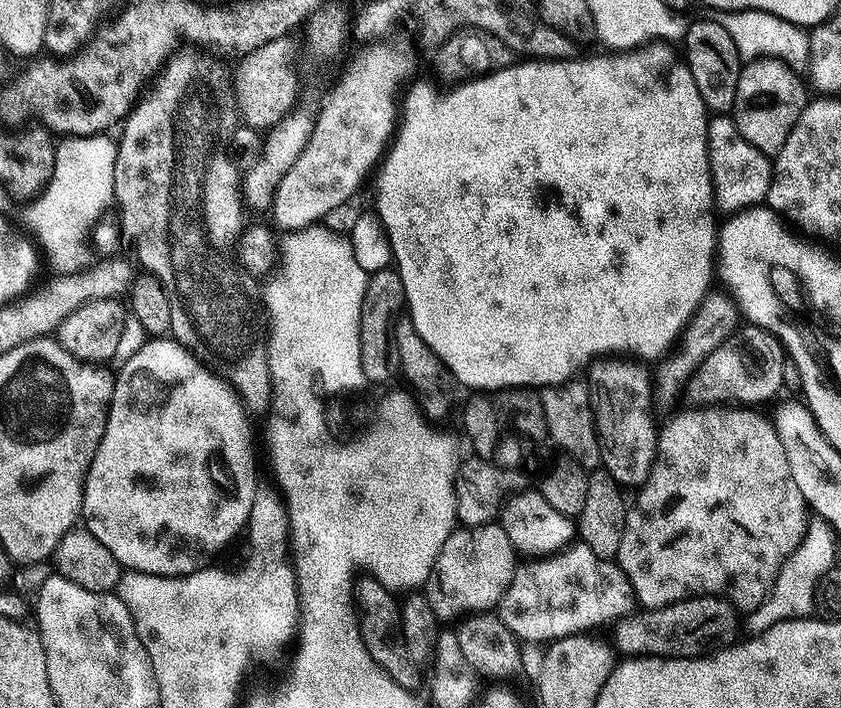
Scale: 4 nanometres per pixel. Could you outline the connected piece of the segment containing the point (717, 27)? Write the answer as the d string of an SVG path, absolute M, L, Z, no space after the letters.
M714 18L696 22L694 20L689 23L688 32L683 38L682 55L688 61L690 74L694 74L694 83L698 85L698 94L702 94L702 102L709 113L731 113L734 98L738 94L742 61L738 54L738 46L734 46L734 38L730 38L729 32Z

